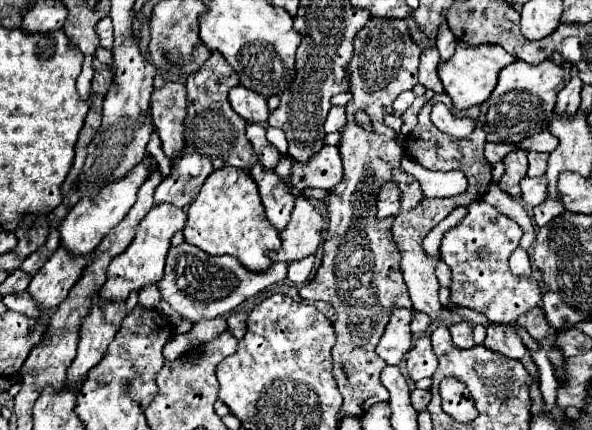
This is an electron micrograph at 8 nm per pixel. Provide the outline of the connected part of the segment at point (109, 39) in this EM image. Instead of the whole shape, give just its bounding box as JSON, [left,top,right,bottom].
[95,17,113,49]

